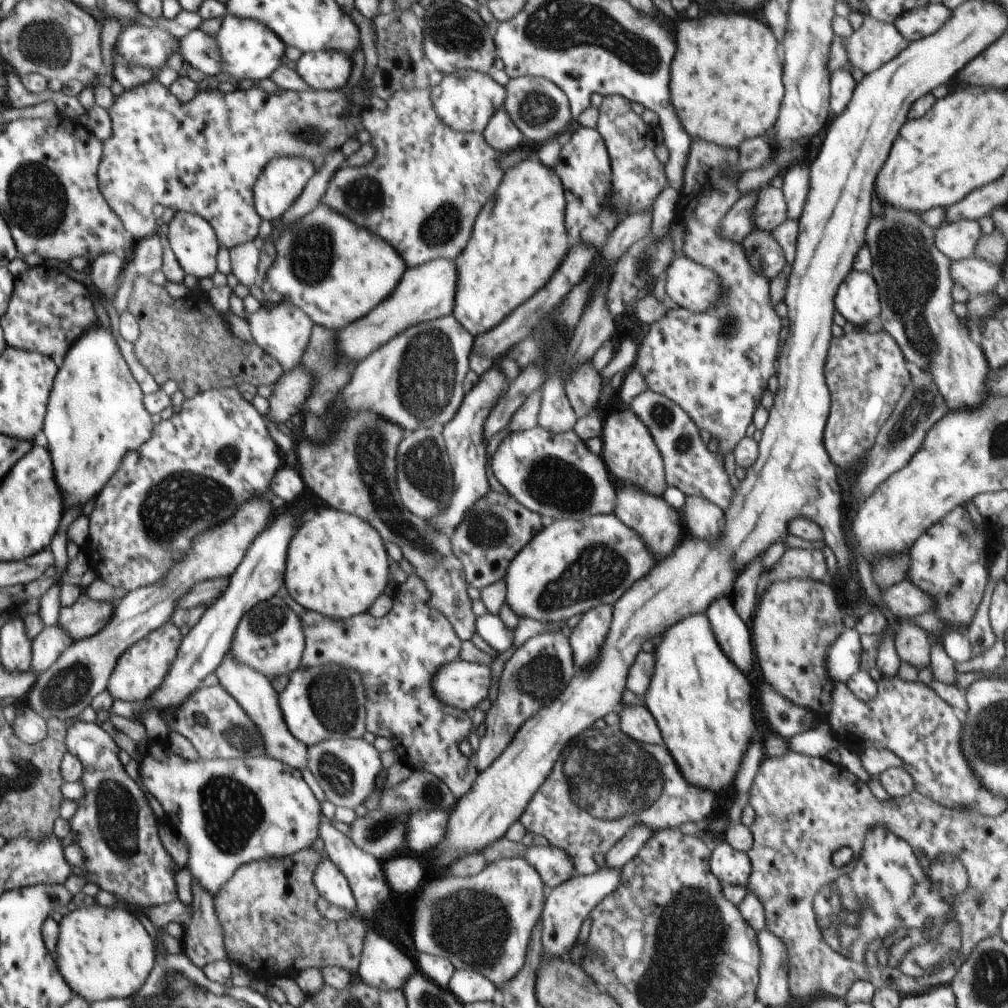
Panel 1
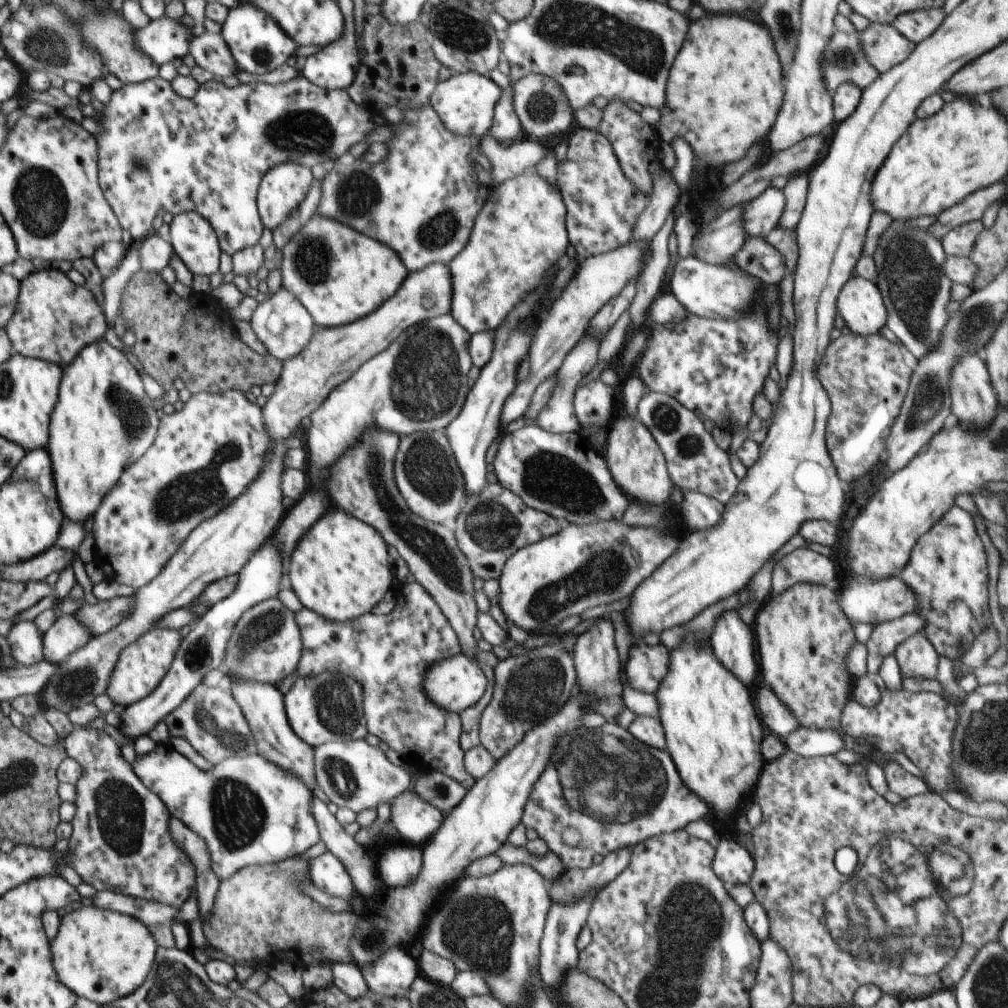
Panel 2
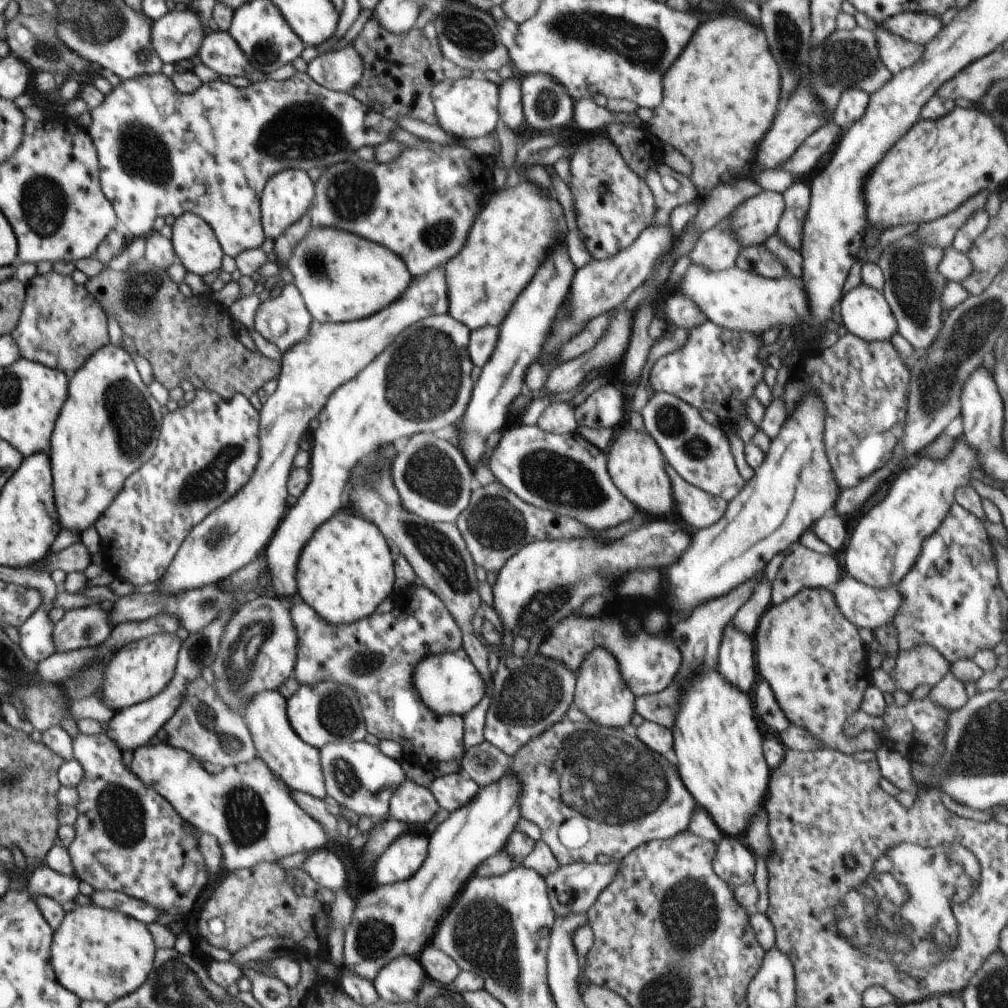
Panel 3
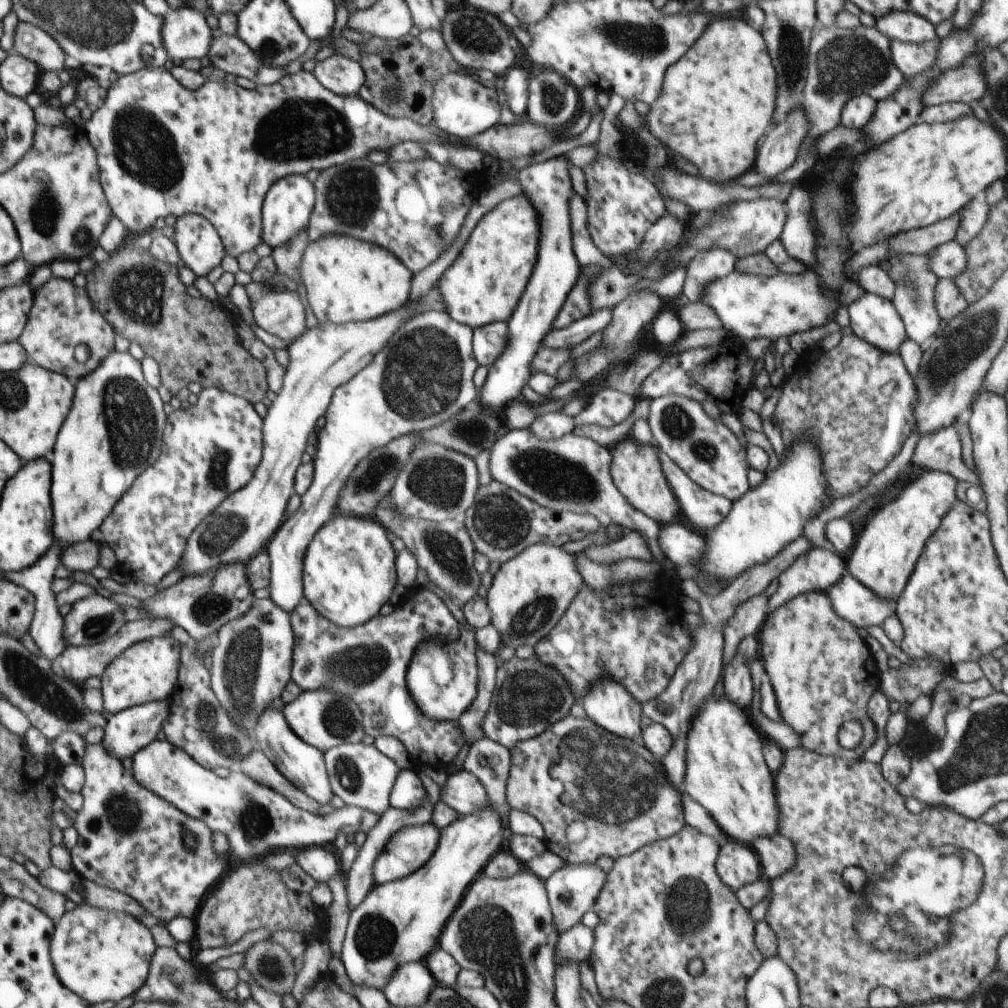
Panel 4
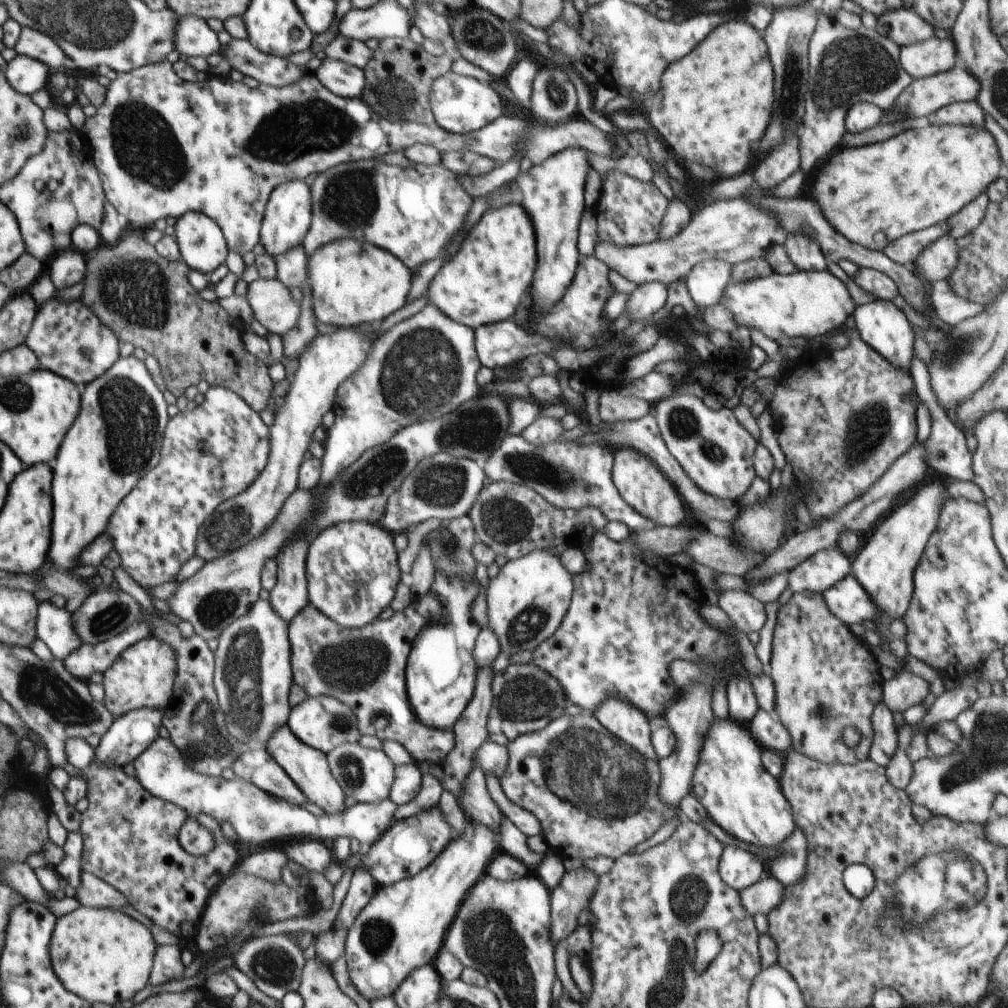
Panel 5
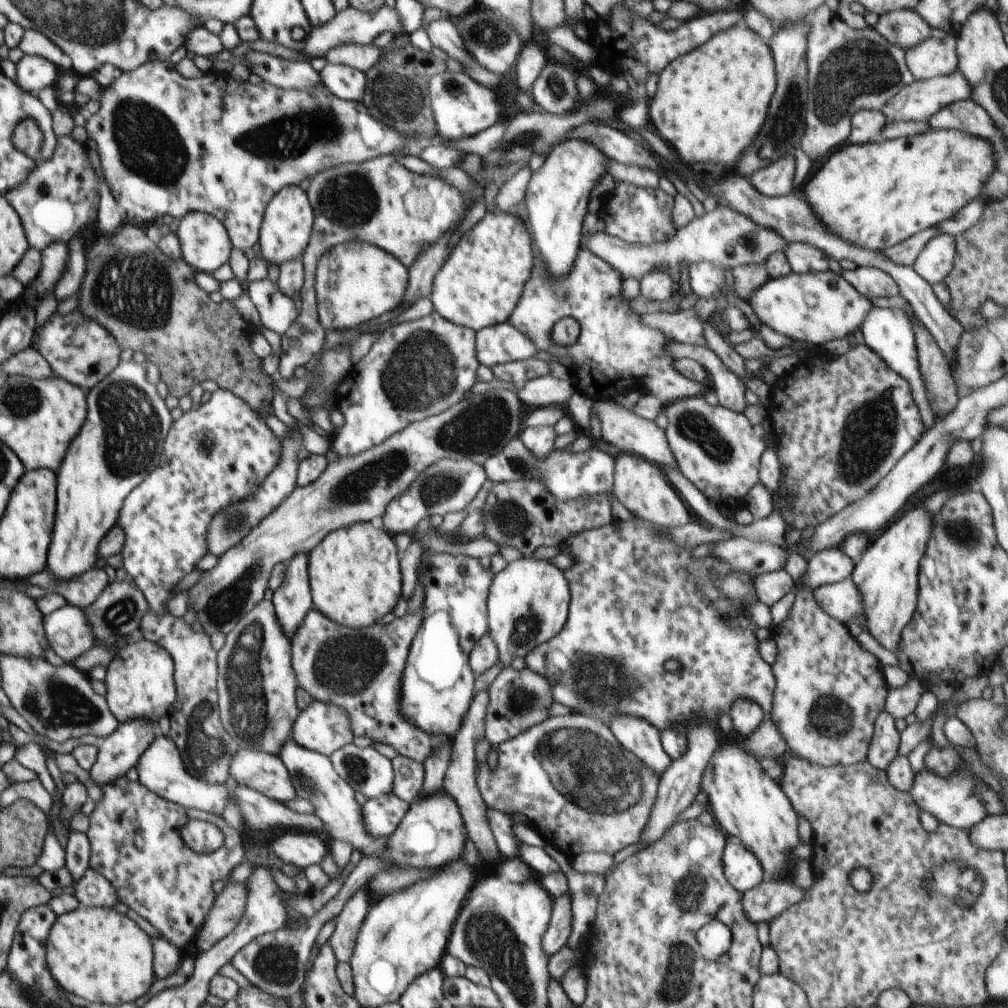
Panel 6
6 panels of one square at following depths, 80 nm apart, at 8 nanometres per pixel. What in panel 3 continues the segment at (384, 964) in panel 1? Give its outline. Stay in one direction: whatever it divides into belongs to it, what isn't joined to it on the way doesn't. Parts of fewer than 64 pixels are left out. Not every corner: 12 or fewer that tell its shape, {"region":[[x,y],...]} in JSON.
{"region":[[396,956],[372,980],[384,1002],[414,1002],[427,978],[410,956]]}

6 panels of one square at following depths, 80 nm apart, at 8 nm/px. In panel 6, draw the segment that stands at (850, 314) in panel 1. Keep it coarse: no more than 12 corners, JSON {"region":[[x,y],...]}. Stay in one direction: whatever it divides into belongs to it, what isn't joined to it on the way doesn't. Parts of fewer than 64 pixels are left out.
{"region":[[873,307],[860,330],[866,346],[909,383],[924,430],[928,403],[915,333],[902,309]]}

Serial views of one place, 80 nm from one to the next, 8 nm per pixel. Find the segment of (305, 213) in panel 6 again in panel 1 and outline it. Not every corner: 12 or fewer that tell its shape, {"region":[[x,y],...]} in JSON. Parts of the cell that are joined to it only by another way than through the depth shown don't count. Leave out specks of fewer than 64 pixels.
{"region":[[272,158],[254,184],[261,220],[283,216],[315,174],[312,160]]}

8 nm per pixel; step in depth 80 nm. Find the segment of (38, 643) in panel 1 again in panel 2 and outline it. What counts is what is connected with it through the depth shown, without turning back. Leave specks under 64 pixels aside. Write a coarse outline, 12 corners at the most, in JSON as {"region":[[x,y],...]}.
{"region":[[61,614],[42,634],[42,660],[58,665],[94,636]]}

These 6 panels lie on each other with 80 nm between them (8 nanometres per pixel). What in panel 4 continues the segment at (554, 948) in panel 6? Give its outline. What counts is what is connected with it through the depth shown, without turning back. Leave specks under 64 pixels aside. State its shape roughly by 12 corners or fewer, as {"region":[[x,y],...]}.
{"region":[[565,865],[544,882],[559,934],[593,911],[608,873]]}

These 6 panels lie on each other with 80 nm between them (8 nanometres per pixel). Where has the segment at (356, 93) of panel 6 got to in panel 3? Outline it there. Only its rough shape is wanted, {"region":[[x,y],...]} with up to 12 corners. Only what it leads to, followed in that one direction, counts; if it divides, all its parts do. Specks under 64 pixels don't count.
{"region":[[356,45],[318,54],[306,74],[332,91],[354,92],[363,61]]}

